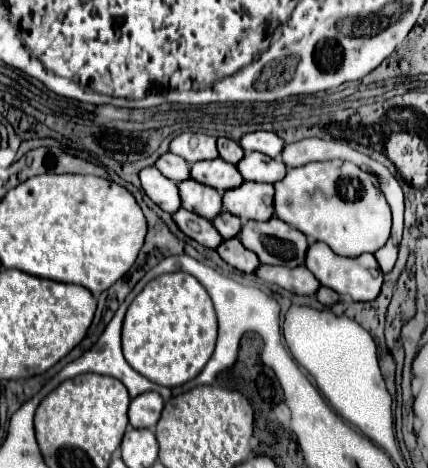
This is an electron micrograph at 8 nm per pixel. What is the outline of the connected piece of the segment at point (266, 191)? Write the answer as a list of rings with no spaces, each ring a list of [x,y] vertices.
[[[242,183],[242,187],[230,189],[224,193],[224,209],[240,219],[268,221],[274,215],[274,185],[270,183]]]

